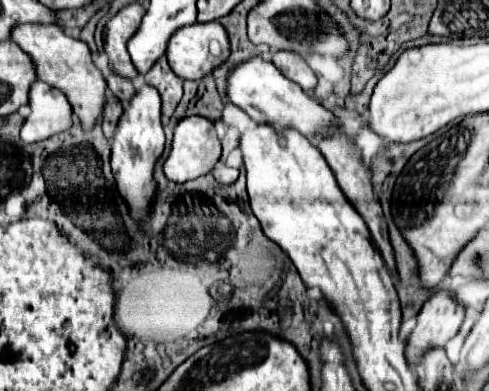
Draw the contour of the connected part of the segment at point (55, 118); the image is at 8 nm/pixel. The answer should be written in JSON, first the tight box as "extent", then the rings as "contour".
{"extent":[22,80,72,144],"contour":[[[36,80],[30,88],[30,116],[22,126],[22,140],[26,144],[42,142],[54,134],[66,132],[72,126],[72,108],[66,96]]]}

